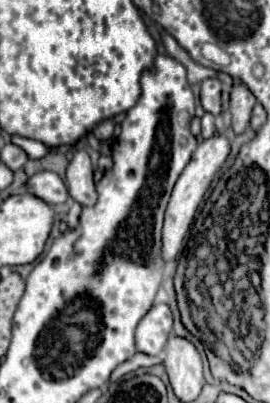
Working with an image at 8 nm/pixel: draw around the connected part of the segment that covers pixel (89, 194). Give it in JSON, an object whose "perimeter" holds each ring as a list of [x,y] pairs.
{"perimeter":[[[77,150],[65,170],[65,180],[69,186],[69,194],[81,206],[93,206],[97,200],[95,182],[93,182],[93,168],[89,154],[85,150]]]}

